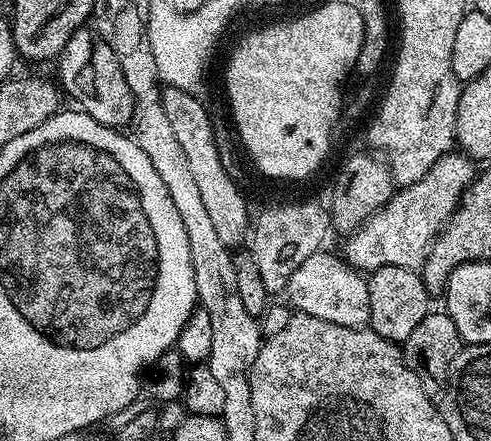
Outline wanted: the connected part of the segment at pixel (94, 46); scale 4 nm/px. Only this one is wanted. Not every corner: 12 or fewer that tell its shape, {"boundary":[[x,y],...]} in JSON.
{"boundary":[[92,28],[75,30],[56,80],[91,119],[132,122],[119,59]]}

